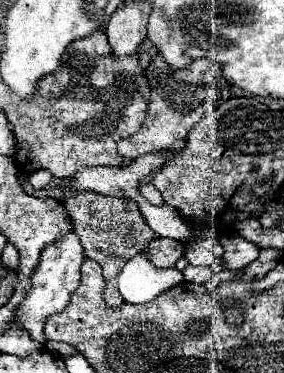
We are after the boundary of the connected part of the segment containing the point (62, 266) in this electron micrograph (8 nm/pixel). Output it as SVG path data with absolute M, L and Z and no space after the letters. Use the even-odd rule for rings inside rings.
M67 233L63 237L63 241L53 243L43 251L43 255L39 259L39 265L37 265L33 277L31 277L33 289L27 291L27 297L25 297L25 301L23 301L23 305L19 307L19 313L17 313L19 323L23 325L23 329L29 331L29 335L33 339L37 339L41 343L47 341L45 335L43 335L43 323L49 315L63 311L67 307L71 295L77 291L77 287L81 283L79 269L83 265L83 259L85 259L83 247L81 247L79 237L75 233Z

